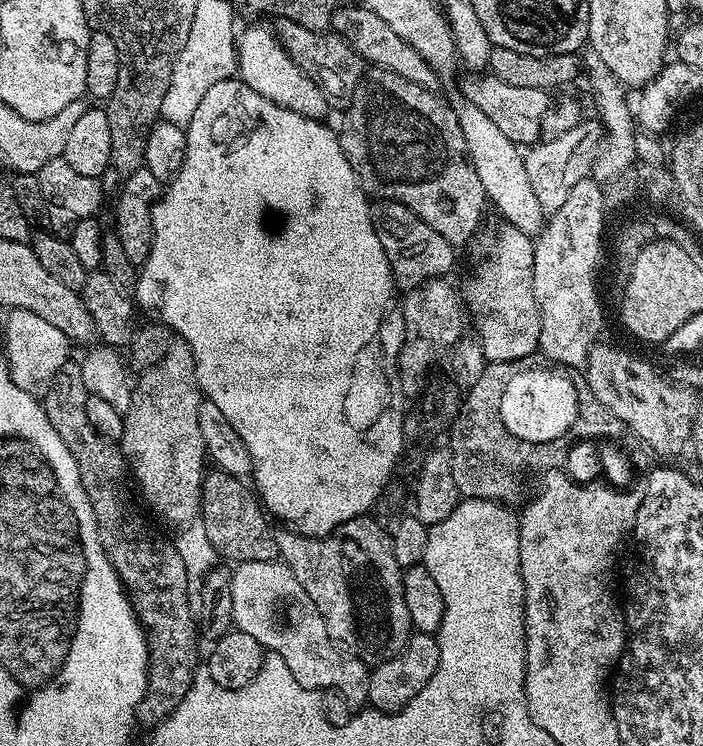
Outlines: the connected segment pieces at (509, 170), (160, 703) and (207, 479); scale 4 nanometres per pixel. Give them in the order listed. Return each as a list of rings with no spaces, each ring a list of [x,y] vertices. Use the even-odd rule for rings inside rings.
[[[464,102],[456,108],[458,126],[462,126],[462,138],[466,138],[466,150],[474,170],[478,170],[478,179],[482,181],[485,197],[505,216],[513,228],[522,230],[522,234],[537,237],[544,230],[546,214],[540,205],[540,196],[534,194],[530,178],[526,175],[524,152],[521,145],[510,142],[502,130],[478,106]]]
[[[69,358],[44,393],[42,403],[46,418],[50,418],[50,426],[54,426],[58,438],[66,442],[66,450],[74,454],[86,498],[94,510],[102,550],[110,566],[114,566],[136,619],[144,629],[144,640],[148,644],[148,685],[142,702],[136,707],[136,724],[151,730],[176,709],[178,702],[182,702],[192,688],[192,679],[198,671],[198,620],[193,606],[184,605],[184,568],[180,568],[176,552],[164,544],[165,533],[156,529],[132,501],[128,461],[119,447],[99,436],[94,426],[90,426],[90,418],[86,418],[88,397],[80,377],[79,363]]]
[[[219,470],[209,471],[204,477],[200,495],[199,519],[204,521],[206,538],[210,538],[210,546],[214,546],[217,557],[224,559],[225,556],[231,562],[242,564],[277,559],[273,525],[268,525],[269,517],[257,493],[245,481]]]

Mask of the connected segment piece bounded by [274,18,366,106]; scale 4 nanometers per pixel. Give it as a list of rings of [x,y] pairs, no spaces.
[[[279,18],[275,23],[274,31],[280,37],[280,45],[284,47],[286,54],[290,54],[294,63],[321,88],[329,101],[336,103],[337,100],[340,106],[347,105],[366,72],[365,61],[361,60],[360,55],[342,37],[335,34],[306,30],[306,26],[290,22],[290,18]]]

